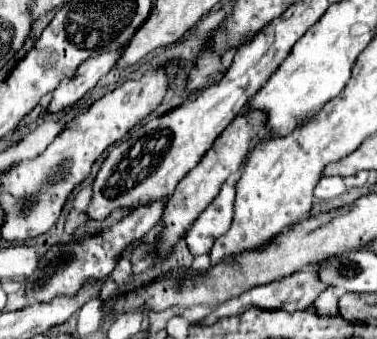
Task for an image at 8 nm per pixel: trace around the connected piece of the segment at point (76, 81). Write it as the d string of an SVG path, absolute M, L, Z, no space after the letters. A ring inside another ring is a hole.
M121 46L121 50L105 50L105 54L87 58L79 66L79 70L75 70L73 76L61 80L61 84L53 92L53 98L47 106L47 110L59 112L59 110L73 106L75 102L79 102L105 74L109 74L117 66L123 50L125 50L125 46Z

